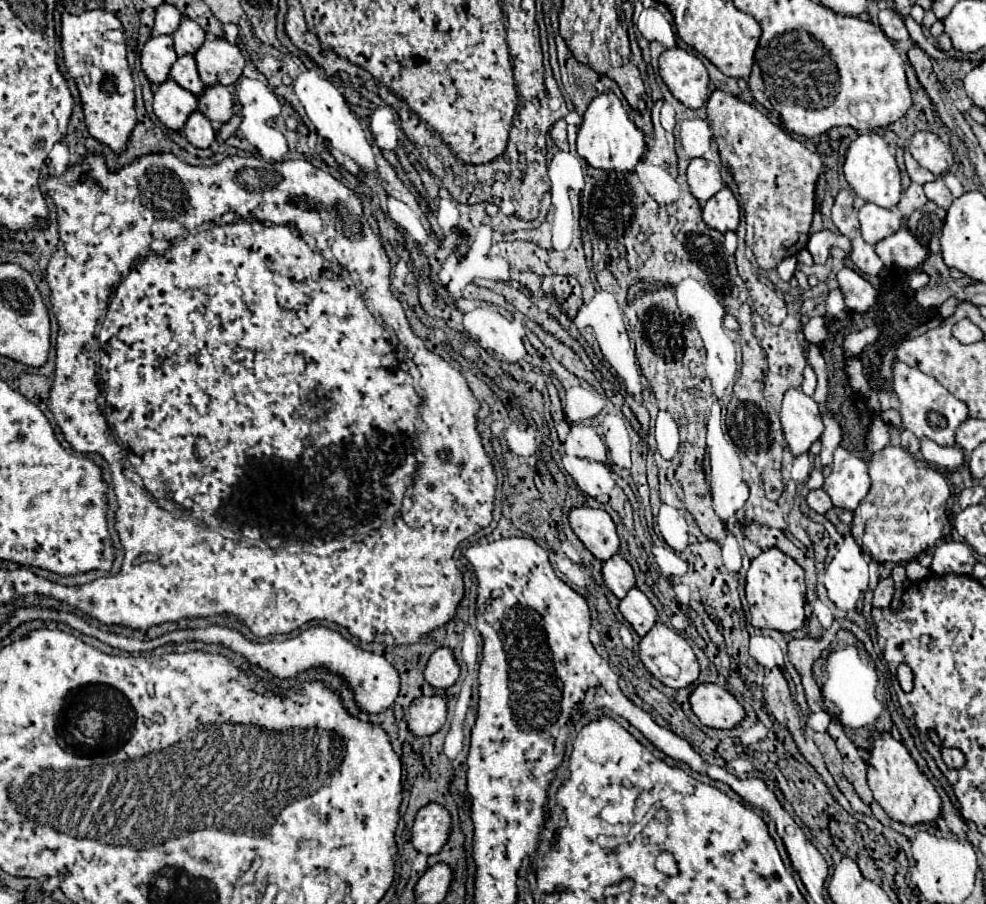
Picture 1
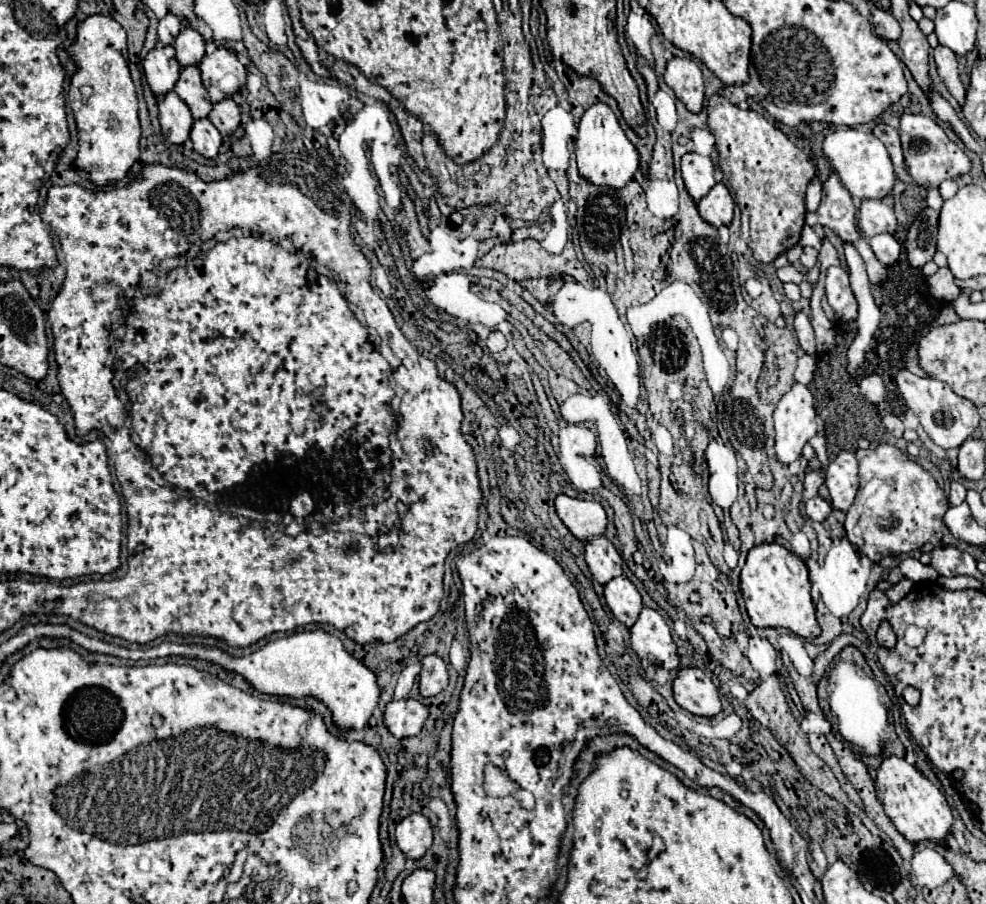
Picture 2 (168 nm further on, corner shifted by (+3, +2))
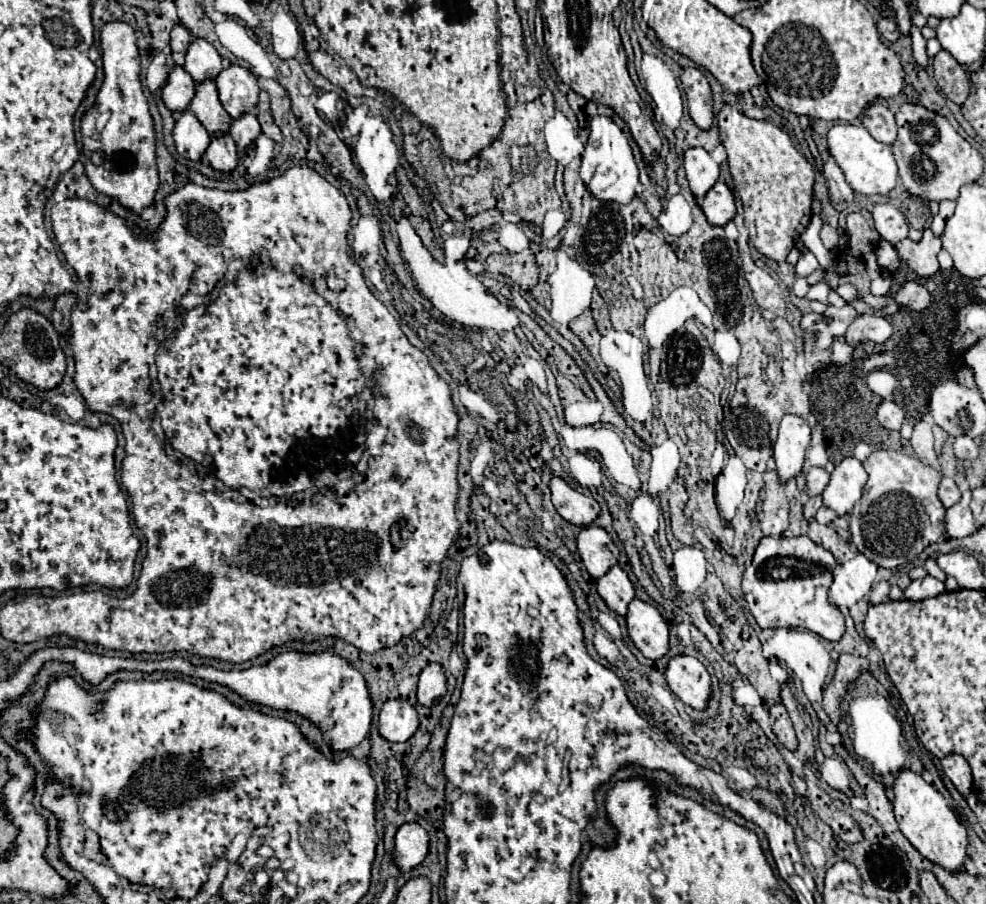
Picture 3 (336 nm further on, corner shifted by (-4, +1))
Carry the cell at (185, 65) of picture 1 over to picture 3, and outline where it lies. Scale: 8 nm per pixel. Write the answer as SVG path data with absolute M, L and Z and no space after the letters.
M205 80L205 84L197 84L197 96L191 102L191 112L199 118L199 122L207 128L211 136L223 136L229 132L233 118L225 112L219 102L217 86L213 80Z

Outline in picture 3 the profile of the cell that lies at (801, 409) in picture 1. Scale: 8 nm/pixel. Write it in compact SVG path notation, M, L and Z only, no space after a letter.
M783 416L777 442L773 444L773 460L777 464L777 476L781 484L799 476L805 460L805 450L809 448L809 444L811 430L807 422L799 416Z

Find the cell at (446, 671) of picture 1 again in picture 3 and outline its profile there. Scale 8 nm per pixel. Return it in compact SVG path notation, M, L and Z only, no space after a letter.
M429 664L419 674L419 688L417 688L417 702L421 706L433 706L439 702L447 692L447 680L443 668L439 664Z

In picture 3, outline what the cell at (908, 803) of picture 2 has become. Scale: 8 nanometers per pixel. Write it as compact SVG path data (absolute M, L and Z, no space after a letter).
M901 770L901 774L897 776L893 784L893 792L895 792L895 800L893 800L895 818L905 838L929 862L939 864L941 868L949 872L961 872L965 868L969 842L967 842L965 826L959 822L955 812L949 808L947 800L931 784L927 784L919 774L911 770Z

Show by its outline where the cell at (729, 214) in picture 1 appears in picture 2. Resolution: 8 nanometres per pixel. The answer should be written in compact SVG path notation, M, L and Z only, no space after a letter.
M716 183L710 189L710 193L700 199L698 211L700 211L700 217L714 227L730 225L732 213L734 213L734 199L726 189L726 185Z

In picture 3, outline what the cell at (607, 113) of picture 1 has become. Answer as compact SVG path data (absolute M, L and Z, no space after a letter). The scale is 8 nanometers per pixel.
M597 116L591 122L589 140L581 164L581 180L593 198L603 202L615 202L619 206L629 204L635 198L635 188L639 184L639 170L625 134L607 116Z

